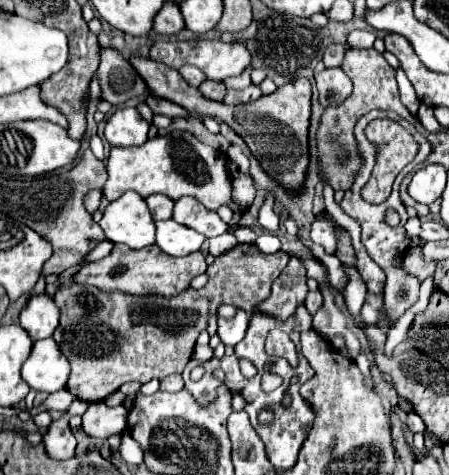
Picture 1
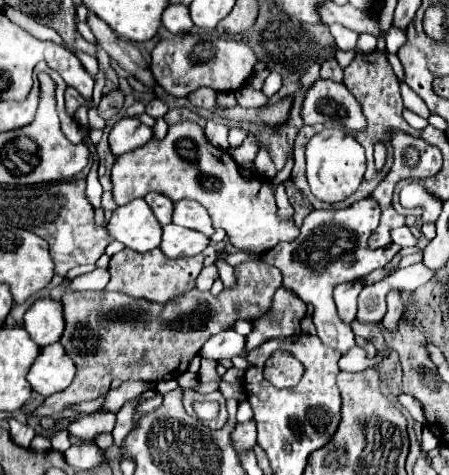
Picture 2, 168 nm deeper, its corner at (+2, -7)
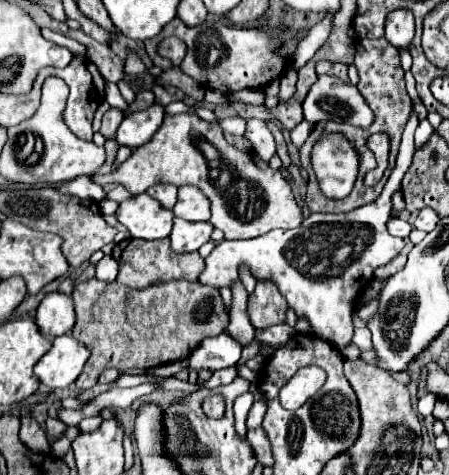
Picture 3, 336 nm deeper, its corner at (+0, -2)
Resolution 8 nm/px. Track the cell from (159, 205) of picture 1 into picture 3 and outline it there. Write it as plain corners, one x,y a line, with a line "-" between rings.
155,184
147,190
147,194
155,200
161,202
161,206
165,206
167,210
171,210
177,202
177,188
173,184

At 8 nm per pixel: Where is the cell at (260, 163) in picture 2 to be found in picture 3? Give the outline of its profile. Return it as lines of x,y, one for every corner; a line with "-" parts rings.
259,118
247,119
245,138
253,144
254,151
267,163
272,158
273,154
277,152
273,134
271,134
271,130
267,128
265,120
259,120

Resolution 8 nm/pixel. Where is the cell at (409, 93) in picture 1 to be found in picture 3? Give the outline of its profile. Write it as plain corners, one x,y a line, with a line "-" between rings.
423,118
421,122
419,122
419,126
417,126
417,132
415,132
415,144
417,146
421,146
427,138
429,138
429,134
433,132
433,128
431,128
431,124
429,124
429,120
427,118

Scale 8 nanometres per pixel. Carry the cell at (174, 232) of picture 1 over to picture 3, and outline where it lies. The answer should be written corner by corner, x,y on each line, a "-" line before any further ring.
173,218
171,250
173,252
195,252
211,238
213,226
209,222
187,222
181,218

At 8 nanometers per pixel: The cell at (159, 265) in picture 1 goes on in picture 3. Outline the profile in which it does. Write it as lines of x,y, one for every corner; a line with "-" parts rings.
169,238
157,240
157,242
141,242
141,240
125,240
115,246
113,258
119,264
119,276
117,282
123,286
131,288
147,288
153,284
163,284
171,280
187,280
187,282
197,282
201,270
203,270
203,258
199,252
191,254
177,254
169,246

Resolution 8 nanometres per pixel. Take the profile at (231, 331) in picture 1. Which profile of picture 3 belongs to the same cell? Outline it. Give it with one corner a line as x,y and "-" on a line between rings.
227,332
219,336
205,338
201,346
191,354
189,366
191,368
207,368
207,370
221,370
227,366
235,366
241,358
241,344
231,338

